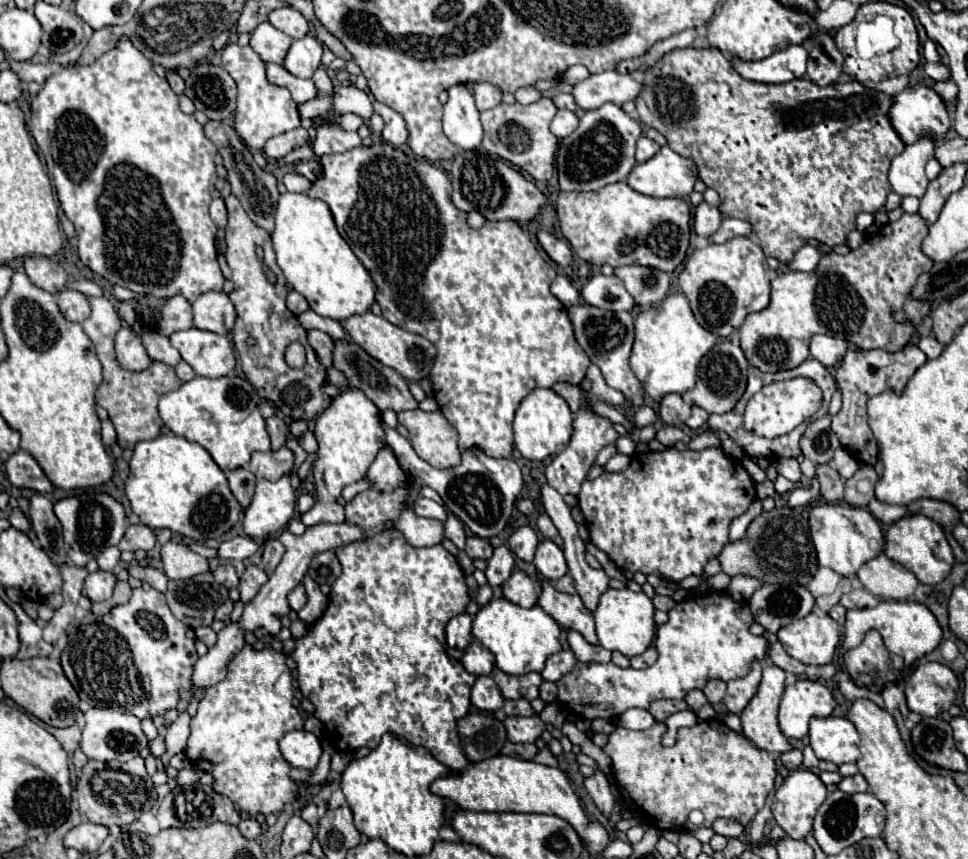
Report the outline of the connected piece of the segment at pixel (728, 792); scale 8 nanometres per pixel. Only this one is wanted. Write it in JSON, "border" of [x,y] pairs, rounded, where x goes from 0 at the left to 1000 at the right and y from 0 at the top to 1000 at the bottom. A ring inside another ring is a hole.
{"border":[[[678,841],[669,850],[649,850],[636,847],[628,866],[622,871],[624,878],[632,885],[632,899],[640,927],[645,936],[661,955],[661,959],[676,962],[682,966],[696,966],[696,969],[711,969],[719,966],[717,959],[711,957],[711,948],[715,943],[723,943],[727,948],[725,962],[736,962],[740,952],[760,952],[767,959],[773,959],[783,943],[787,943],[793,922],[800,917],[802,906],[802,889],[800,882],[777,868],[769,857],[752,850],[746,841],[721,841],[717,847],[700,847],[700,861],[694,871],[686,871],[682,866],[684,854],[688,852],[688,843]]]}

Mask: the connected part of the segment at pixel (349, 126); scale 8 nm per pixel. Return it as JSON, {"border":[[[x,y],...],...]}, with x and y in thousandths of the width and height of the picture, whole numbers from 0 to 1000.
{"border":[[[357,133],[357,135],[351,137],[349,147],[355,149],[355,151],[370,151],[374,147],[374,137],[368,135],[368,133]]]}

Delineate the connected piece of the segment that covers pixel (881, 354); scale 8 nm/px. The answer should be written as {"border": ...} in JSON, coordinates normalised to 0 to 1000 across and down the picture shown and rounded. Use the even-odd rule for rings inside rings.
{"border":[[[938,400],[930,410],[913,410],[913,407],[876,407],[872,419],[868,421],[864,431],[864,445],[870,454],[870,477],[860,487],[860,501],[866,508],[870,522],[874,522],[886,538],[890,540],[903,540],[905,538],[905,512],[897,496],[897,482],[895,482],[895,468],[899,461],[905,461],[913,454],[932,454],[940,438],[957,421],[957,412],[944,403]]]}

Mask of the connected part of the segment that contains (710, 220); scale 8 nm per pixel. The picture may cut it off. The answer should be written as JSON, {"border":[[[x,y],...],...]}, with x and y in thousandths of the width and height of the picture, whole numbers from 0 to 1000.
{"border":[[[729,235],[721,237],[719,240],[719,247],[717,247],[717,268],[721,275],[725,277],[733,277],[742,263],[746,258],[746,249],[740,240],[733,240]]]}

